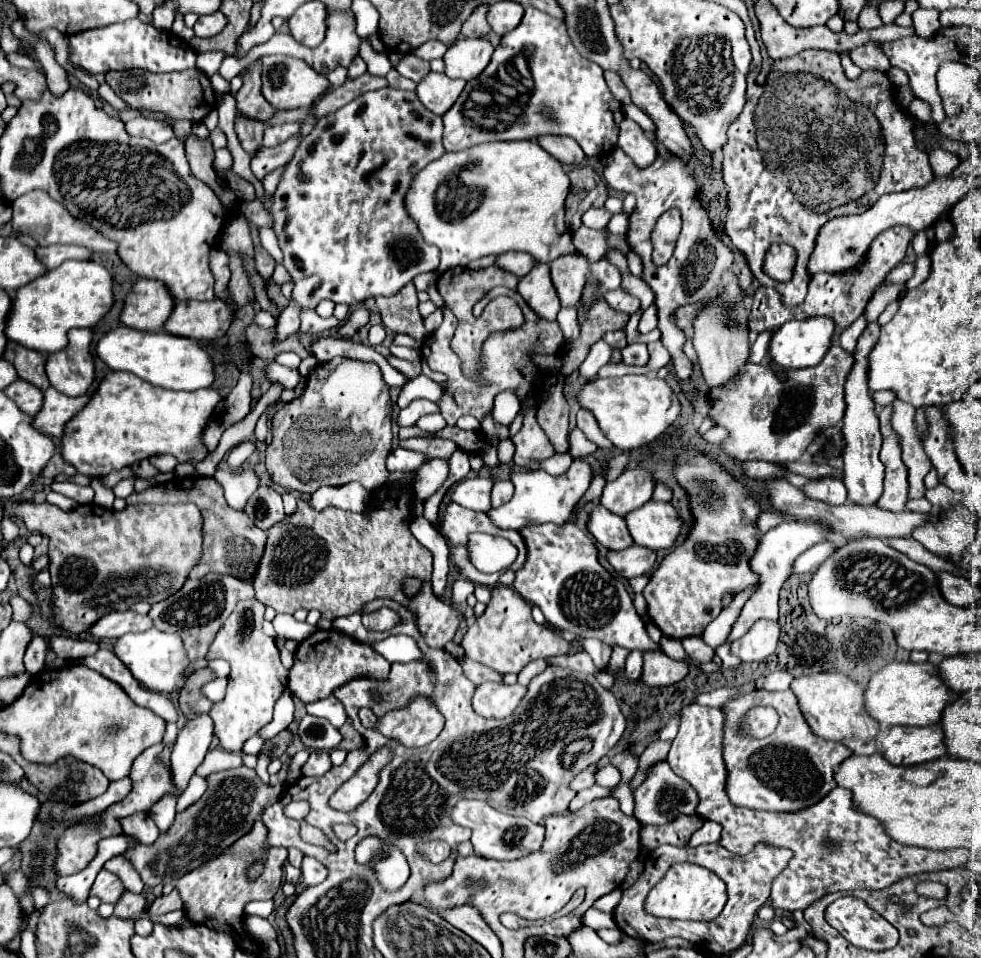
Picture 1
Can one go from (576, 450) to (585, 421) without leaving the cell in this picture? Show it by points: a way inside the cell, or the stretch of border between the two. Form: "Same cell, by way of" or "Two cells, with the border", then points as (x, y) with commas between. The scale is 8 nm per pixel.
Two cells, with the border (576, 429), (582, 430), (589, 440), (597, 444), (598, 449)

